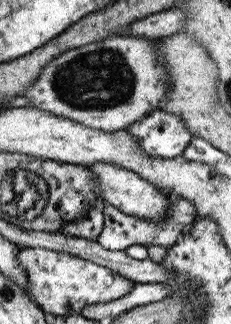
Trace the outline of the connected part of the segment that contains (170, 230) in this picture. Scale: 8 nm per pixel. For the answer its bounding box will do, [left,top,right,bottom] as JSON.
[96,192,198,251]

